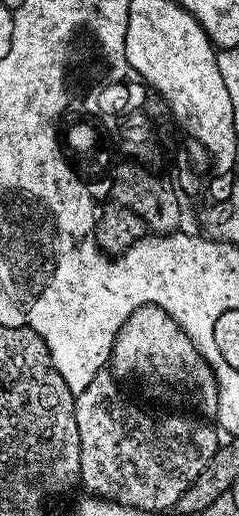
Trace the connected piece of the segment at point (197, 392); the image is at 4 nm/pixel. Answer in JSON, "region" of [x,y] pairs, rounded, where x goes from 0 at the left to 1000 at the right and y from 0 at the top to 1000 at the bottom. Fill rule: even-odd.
{"region":[[[615,591],[569,599],[519,622],[469,669],[460,715],[490,733],[573,731],[586,738],[674,738],[686,746],[757,746],[837,775],[870,804],[900,802],[912,766],[891,727],[799,659],[669,597]]]}

